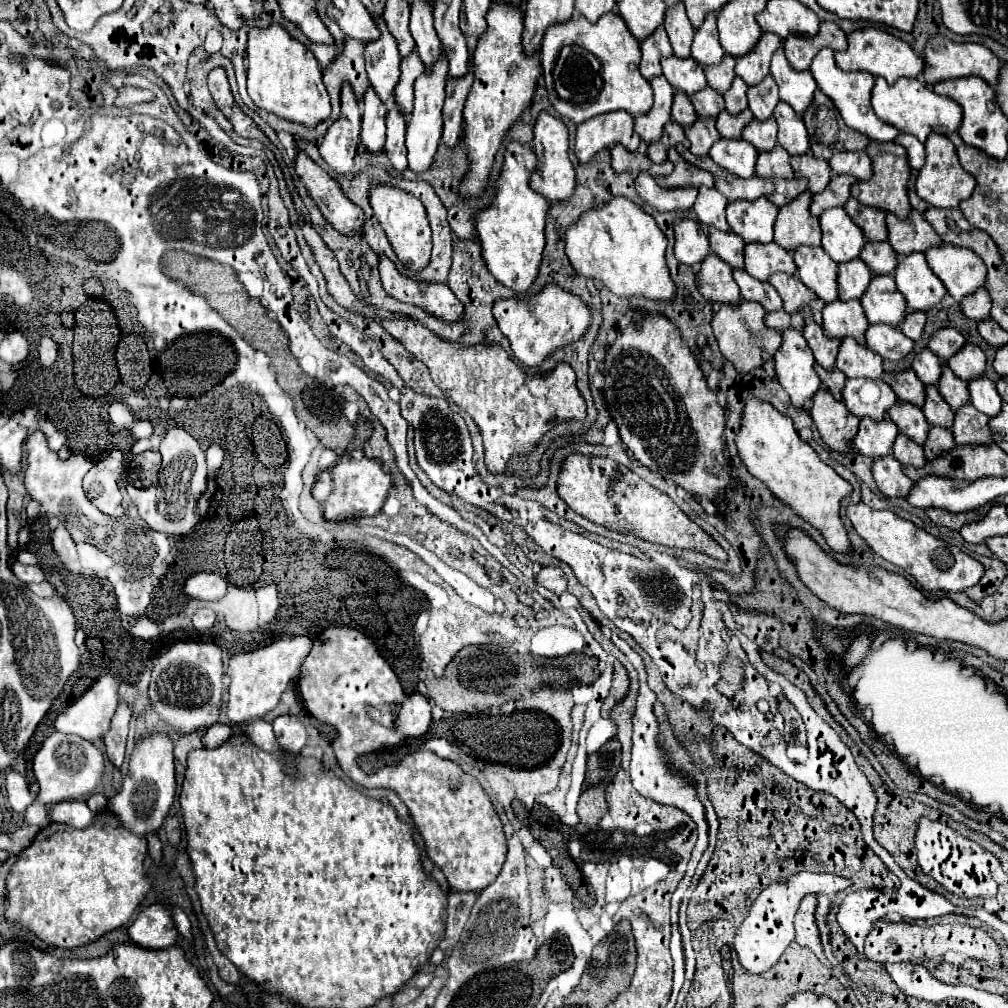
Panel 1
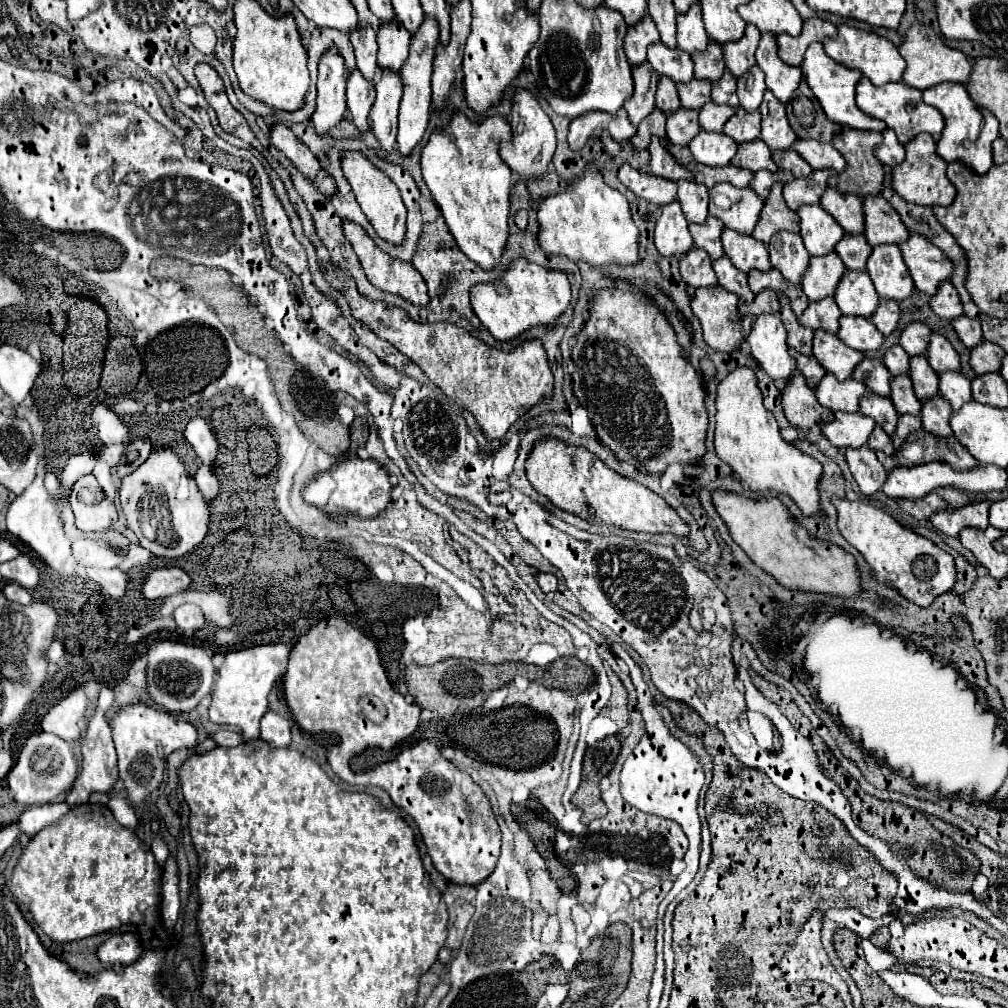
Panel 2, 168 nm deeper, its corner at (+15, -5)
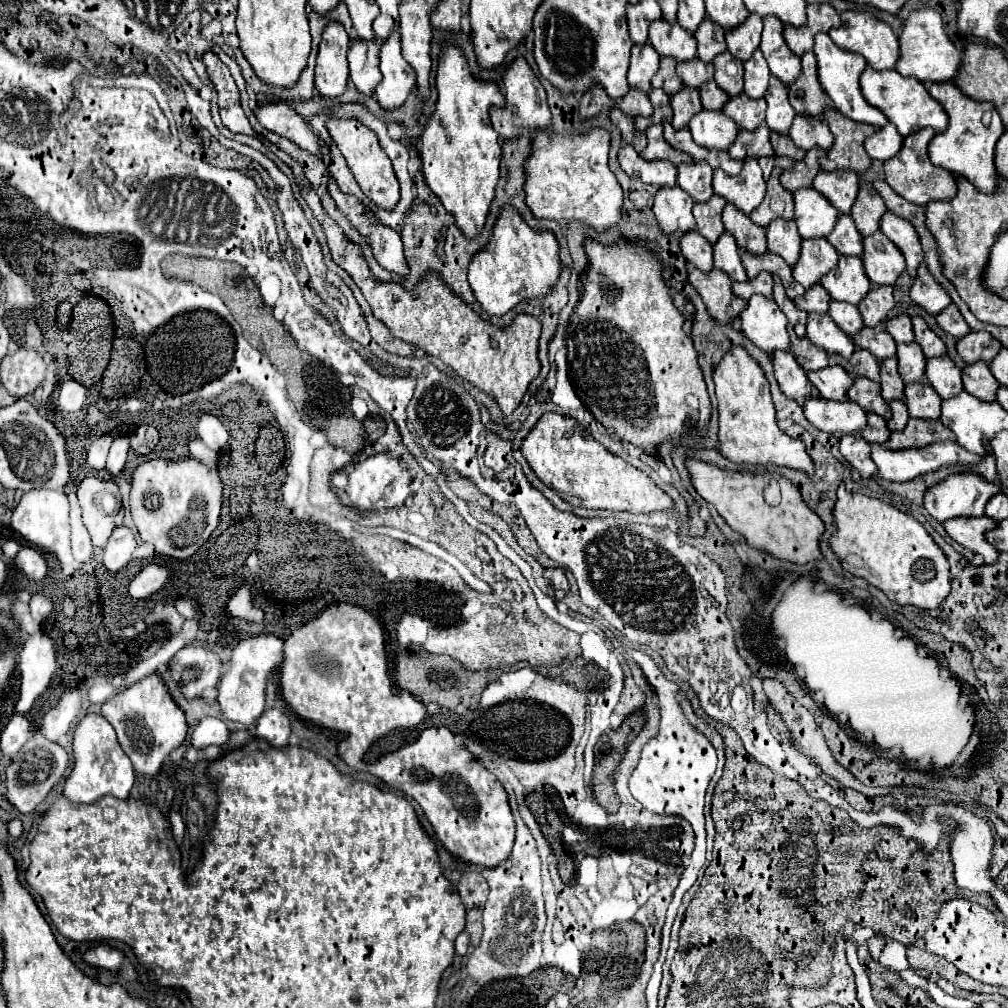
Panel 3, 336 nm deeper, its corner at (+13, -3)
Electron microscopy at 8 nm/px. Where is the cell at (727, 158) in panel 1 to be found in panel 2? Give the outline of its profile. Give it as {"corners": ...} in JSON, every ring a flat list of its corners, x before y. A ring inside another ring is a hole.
{"corners":[[701,131,693,143,689,143,689,149,695,161,707,167,727,167,737,153,737,143,723,133,711,135,711,131]]}

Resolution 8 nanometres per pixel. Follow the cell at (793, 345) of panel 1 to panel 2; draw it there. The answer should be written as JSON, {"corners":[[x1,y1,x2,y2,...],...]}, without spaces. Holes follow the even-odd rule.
{"corners":[[759,315,753,323,753,331,747,337,751,345,751,355,763,367,763,371,777,383,777,389,783,389,795,375,795,359,787,349,787,331,779,317]]}

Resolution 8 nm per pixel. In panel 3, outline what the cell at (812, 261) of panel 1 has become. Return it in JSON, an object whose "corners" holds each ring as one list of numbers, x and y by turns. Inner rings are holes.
{"corners":[[775,219,767,227,767,247,769,251,781,255,791,267,799,259,801,237,797,233,797,225,793,219]]}

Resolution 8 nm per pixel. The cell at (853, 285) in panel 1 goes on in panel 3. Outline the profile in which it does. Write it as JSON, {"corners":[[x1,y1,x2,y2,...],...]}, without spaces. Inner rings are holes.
{"corners":[[803,239,799,261,793,265,793,279,807,289,835,267,835,259,839,255,827,239]]}

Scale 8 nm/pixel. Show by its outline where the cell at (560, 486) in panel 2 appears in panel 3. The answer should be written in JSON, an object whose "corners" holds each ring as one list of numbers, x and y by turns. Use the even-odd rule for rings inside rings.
{"corners":[[543,413,521,443,521,453,535,469,537,477,575,507,631,513,651,513,673,507,671,497,663,493,649,475,605,449,573,417]]}

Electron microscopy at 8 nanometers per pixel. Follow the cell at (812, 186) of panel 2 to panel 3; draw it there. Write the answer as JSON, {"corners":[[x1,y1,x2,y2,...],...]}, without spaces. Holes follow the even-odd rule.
{"corners":[[821,147,809,149,801,161,795,161,791,169,781,173,781,185,791,193,801,187,811,187,815,173,819,173,819,159,825,155,827,153]]}

